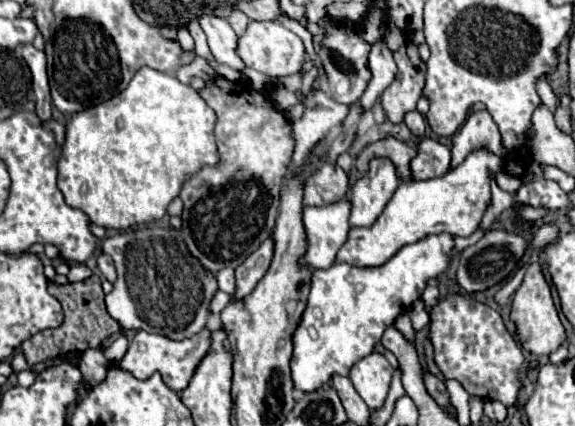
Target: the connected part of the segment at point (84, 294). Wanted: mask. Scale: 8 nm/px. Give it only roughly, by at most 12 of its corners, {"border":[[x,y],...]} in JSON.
{"border":[[96,274],[50,282],[64,322],[20,344],[30,366],[100,348],[122,330]]}

